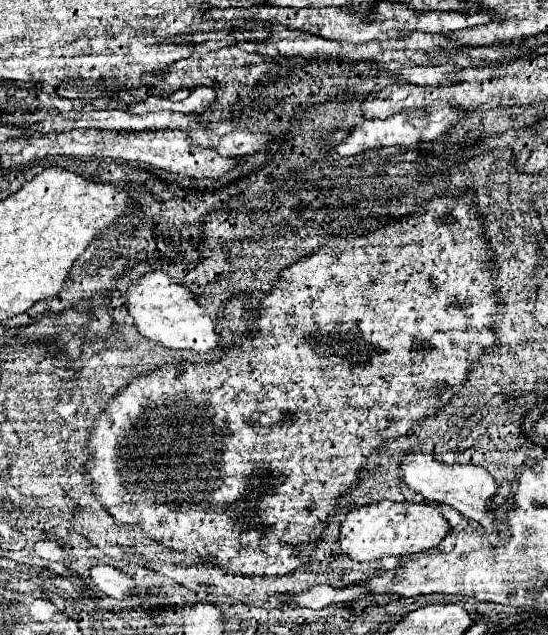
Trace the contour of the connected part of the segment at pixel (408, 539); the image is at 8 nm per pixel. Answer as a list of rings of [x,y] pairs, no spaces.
[[[378,501],[372,505],[352,509],[340,525],[340,547],[354,561],[374,561],[384,557],[406,557],[426,553],[448,535],[450,523],[440,511],[438,503],[392,503]]]

